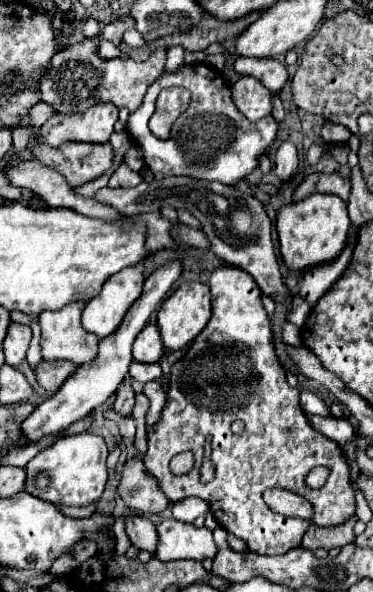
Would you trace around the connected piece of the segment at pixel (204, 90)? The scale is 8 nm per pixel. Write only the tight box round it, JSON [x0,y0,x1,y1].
[127,65,279,185]

